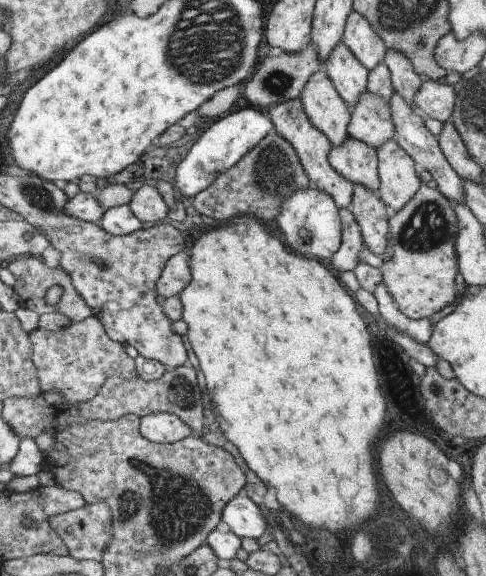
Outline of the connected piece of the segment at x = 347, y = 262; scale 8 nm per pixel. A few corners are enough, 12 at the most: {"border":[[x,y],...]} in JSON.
{"border":[[338,210],[341,242],[328,262],[336,273],[355,268],[363,239],[354,216]]}

